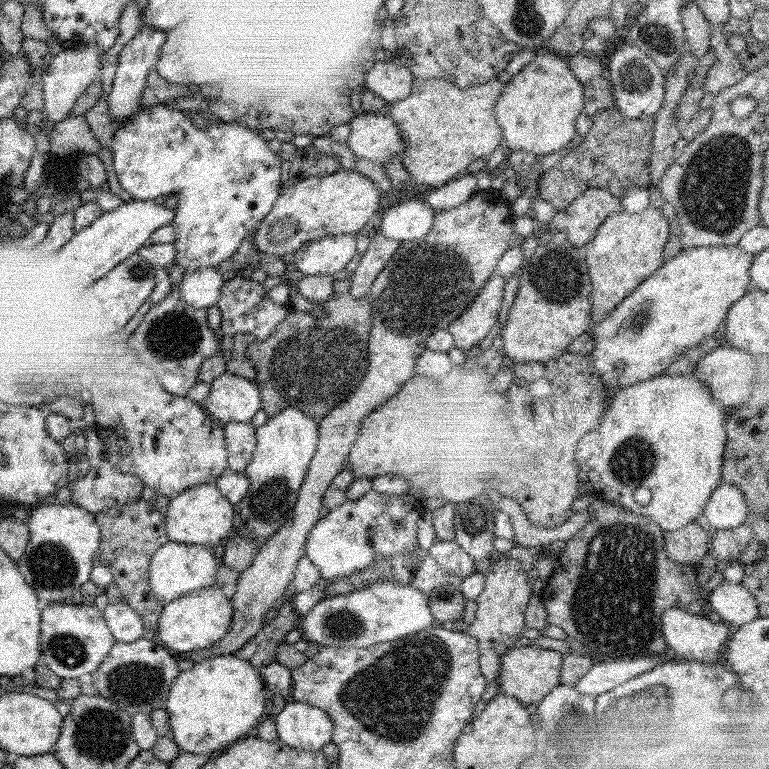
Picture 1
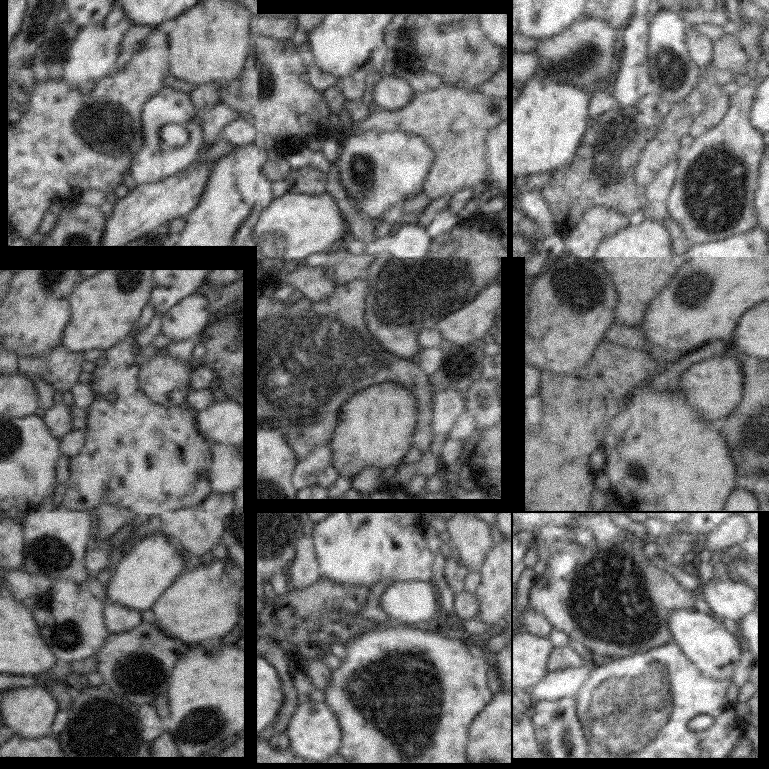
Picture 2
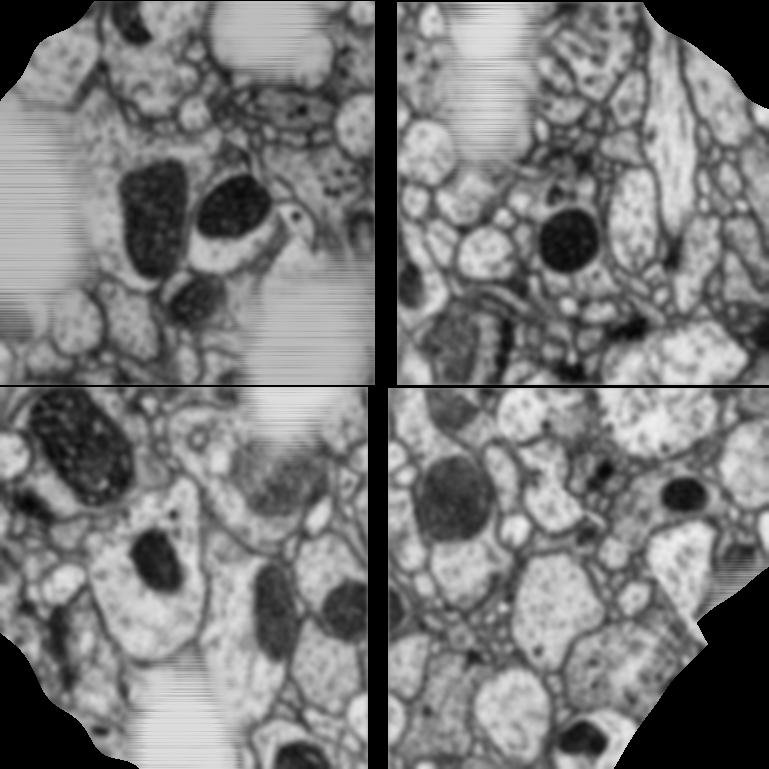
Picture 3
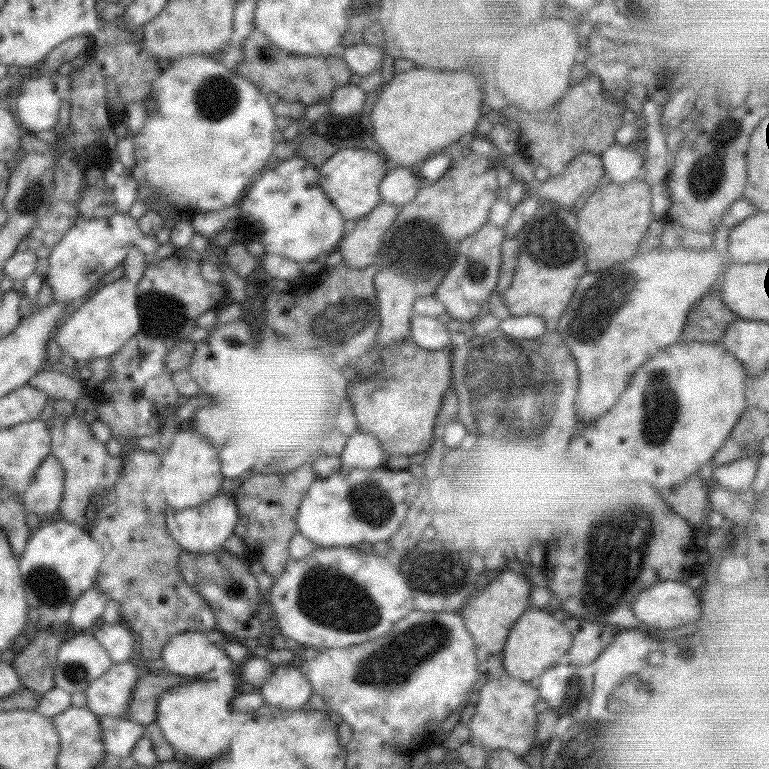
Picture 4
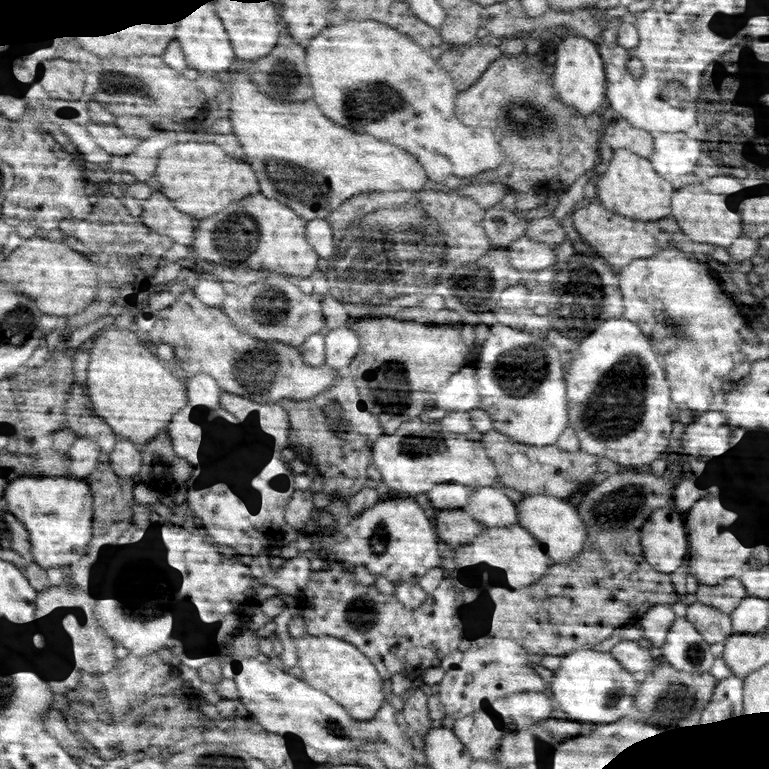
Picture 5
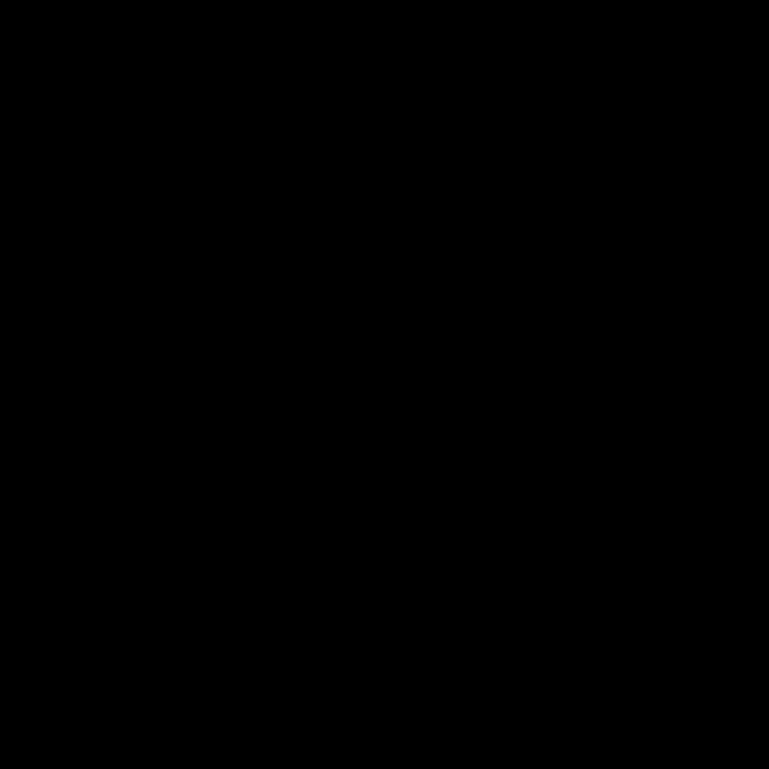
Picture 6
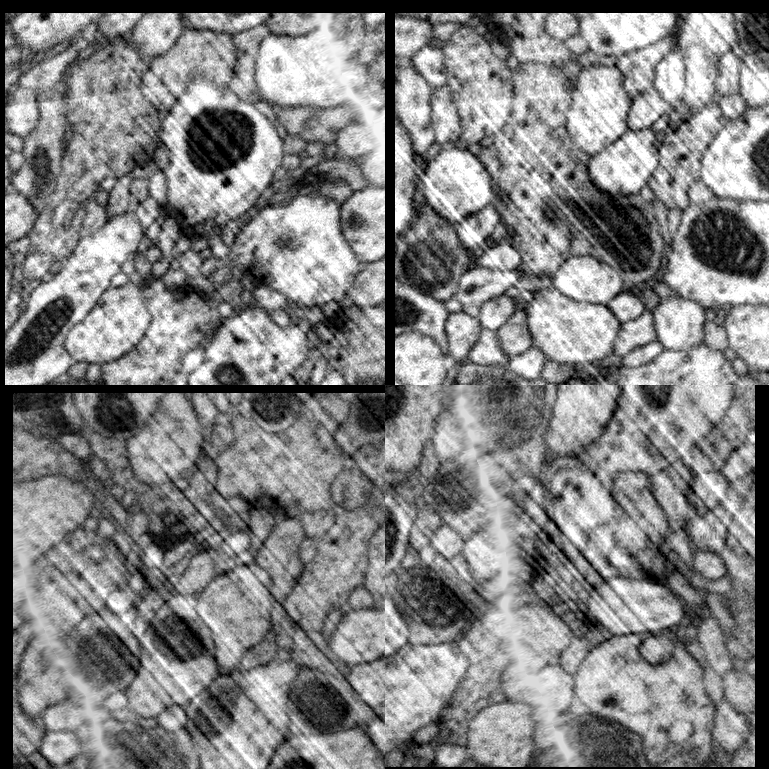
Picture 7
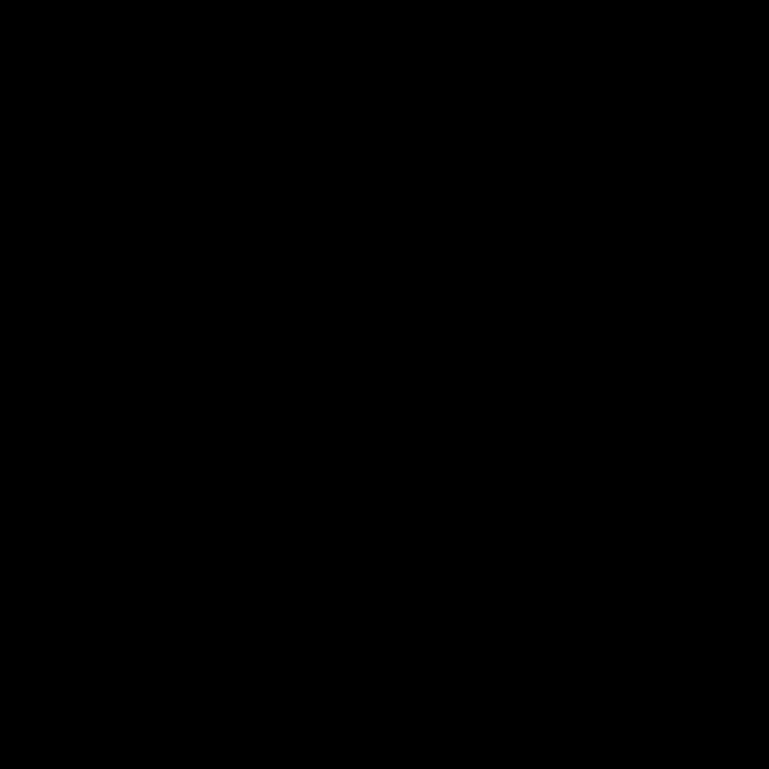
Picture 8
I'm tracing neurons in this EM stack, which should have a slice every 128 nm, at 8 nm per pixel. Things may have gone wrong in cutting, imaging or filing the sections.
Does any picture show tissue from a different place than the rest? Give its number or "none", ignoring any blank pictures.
none

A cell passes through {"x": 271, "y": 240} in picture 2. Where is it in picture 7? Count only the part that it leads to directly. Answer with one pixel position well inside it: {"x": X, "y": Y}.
{"x": 368, "y": 217}

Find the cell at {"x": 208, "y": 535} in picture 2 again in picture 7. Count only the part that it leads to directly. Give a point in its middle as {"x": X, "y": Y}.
{"x": 600, "y": 111}

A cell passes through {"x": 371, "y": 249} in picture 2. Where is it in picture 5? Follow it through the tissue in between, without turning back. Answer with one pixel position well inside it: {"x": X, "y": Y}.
{"x": 203, "y": 390}

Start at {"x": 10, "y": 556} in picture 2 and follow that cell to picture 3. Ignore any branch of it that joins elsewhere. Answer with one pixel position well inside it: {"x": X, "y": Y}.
{"x": 537, "y": 7}

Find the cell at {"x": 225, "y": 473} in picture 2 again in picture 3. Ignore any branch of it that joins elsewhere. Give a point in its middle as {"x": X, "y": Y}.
{"x": 441, "y": 239}

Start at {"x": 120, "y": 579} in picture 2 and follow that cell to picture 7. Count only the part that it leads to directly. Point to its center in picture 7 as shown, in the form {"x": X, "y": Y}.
{"x": 624, "y": 168}

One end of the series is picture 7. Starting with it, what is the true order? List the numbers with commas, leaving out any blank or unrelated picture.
7, 5, 4, 3, 1, 2

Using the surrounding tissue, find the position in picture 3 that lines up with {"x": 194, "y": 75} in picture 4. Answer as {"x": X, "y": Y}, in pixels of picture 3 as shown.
{"x": 718, "y": 429}

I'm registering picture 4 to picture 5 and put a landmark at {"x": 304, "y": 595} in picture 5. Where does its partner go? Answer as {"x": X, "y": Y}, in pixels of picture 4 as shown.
{"x": 185, "y": 256}

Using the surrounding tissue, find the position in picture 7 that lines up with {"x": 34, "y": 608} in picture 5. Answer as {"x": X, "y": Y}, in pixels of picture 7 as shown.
{"x": 222, "y": 29}

